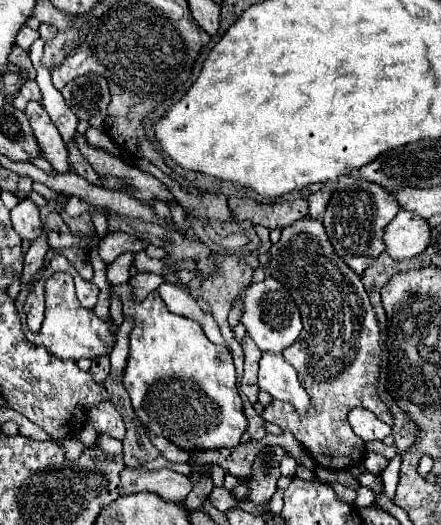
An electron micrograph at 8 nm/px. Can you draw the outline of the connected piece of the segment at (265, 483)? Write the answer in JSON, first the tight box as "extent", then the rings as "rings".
{"extent":[247,446,285,504],"rings":[[[267,446],[259,452],[259,456],[255,458],[255,464],[253,464],[253,478],[251,478],[251,482],[247,482],[249,500],[253,500],[257,504],[269,502],[269,498],[277,490],[275,484],[281,476],[279,464],[281,464],[283,456],[285,456],[285,450],[281,446]]]}

